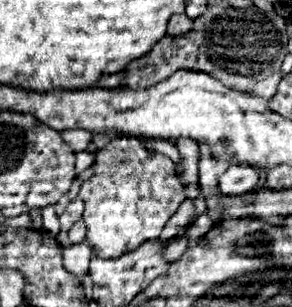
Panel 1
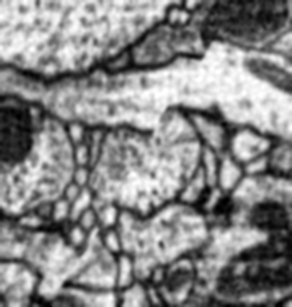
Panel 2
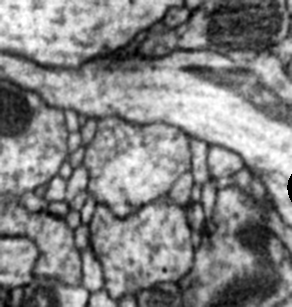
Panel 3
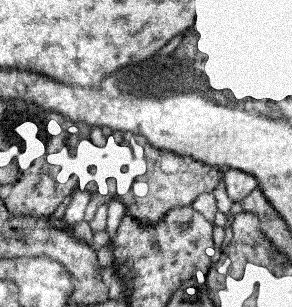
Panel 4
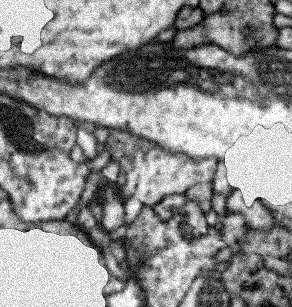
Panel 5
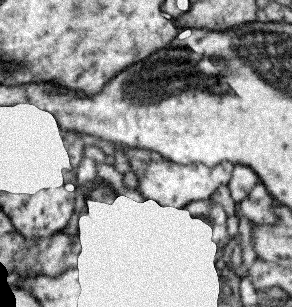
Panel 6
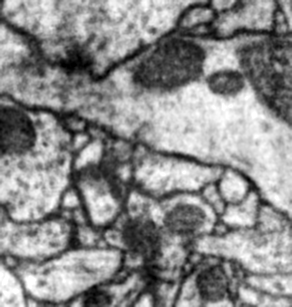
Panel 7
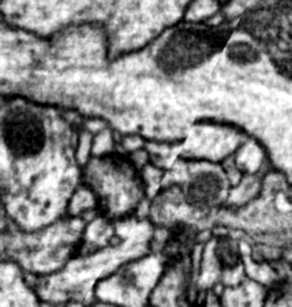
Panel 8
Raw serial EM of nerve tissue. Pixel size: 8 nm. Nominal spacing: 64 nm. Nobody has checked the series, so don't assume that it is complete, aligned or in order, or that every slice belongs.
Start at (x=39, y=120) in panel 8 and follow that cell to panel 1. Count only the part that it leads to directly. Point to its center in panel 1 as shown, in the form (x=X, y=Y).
(x=15, y=163)

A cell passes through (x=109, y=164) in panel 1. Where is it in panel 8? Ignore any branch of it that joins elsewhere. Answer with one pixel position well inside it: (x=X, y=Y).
(x=199, y=142)

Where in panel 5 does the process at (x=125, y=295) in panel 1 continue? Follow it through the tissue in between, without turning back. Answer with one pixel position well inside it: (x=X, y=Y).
(x=166, y=257)

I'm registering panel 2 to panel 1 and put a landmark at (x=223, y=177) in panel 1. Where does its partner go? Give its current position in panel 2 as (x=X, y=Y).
(x=238, y=138)

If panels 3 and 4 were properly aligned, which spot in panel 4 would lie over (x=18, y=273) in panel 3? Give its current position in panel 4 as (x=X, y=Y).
(x=44, y=301)

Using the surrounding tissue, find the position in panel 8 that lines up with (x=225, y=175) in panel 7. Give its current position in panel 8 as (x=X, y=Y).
(x=246, y=145)

